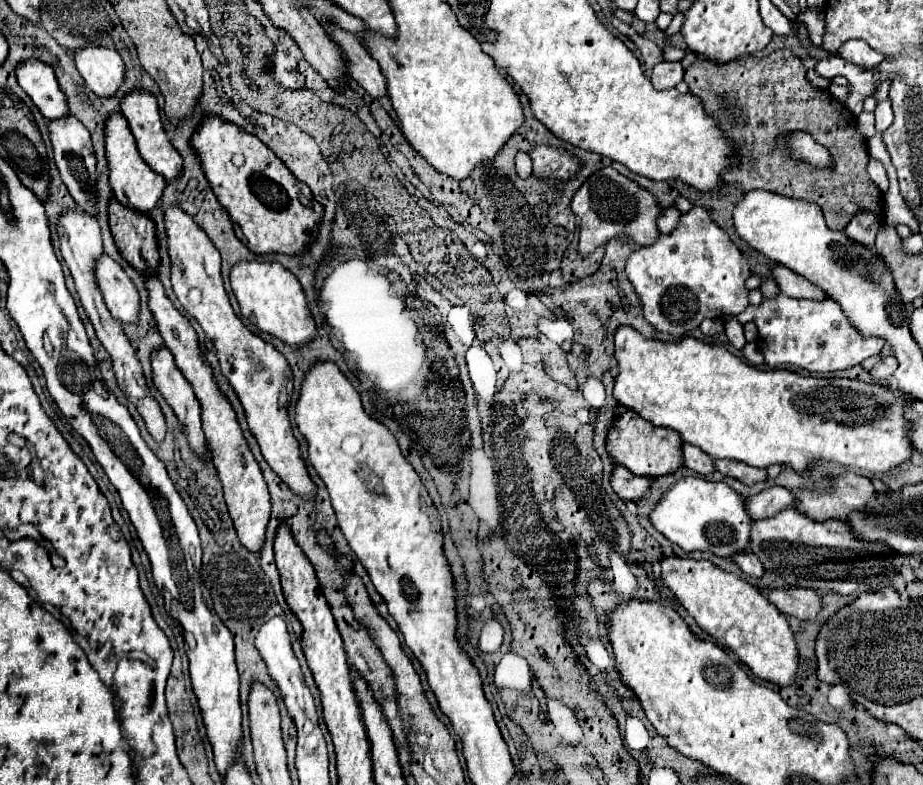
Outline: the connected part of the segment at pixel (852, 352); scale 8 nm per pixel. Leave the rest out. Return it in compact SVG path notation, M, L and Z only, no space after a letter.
M785 294L763 298L759 306L749 304L741 312L739 322L755 322L759 336L757 346L765 356L765 364L779 368L793 364L809 372L835 372L861 364L871 356L879 356L885 340L861 338L861 334L847 322L839 304L833 300L799 300Z

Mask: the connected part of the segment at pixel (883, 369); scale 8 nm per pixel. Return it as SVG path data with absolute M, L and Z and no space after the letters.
M893 356L889 358L881 358L873 368L871 368L871 376L875 382L887 382L897 370L897 360Z

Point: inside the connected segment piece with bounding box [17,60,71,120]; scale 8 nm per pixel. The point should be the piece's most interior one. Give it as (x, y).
(37, 79)

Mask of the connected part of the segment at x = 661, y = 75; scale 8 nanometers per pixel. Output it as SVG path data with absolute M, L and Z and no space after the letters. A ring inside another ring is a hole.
M659 62L651 74L651 82L657 90L675 88L681 80L683 80L683 68L679 62Z

